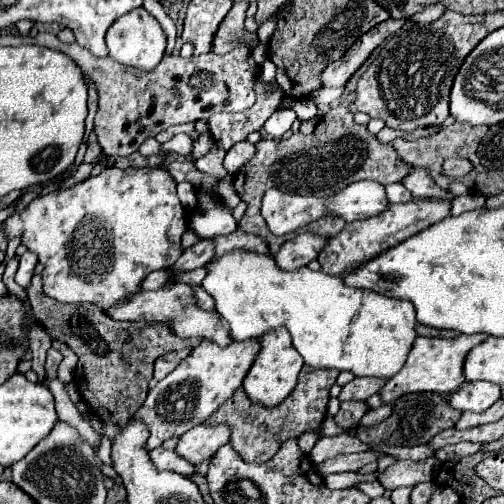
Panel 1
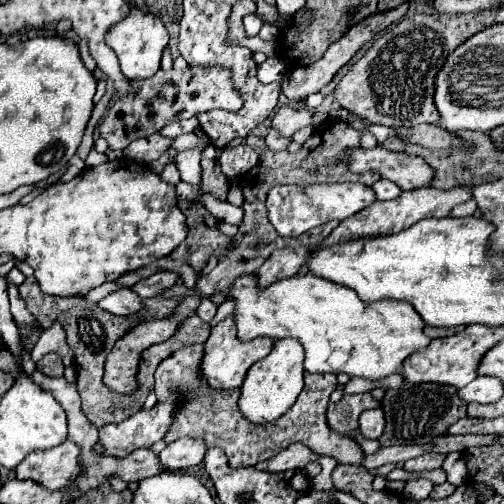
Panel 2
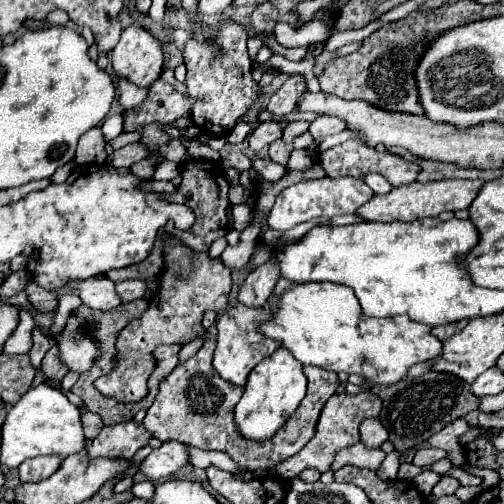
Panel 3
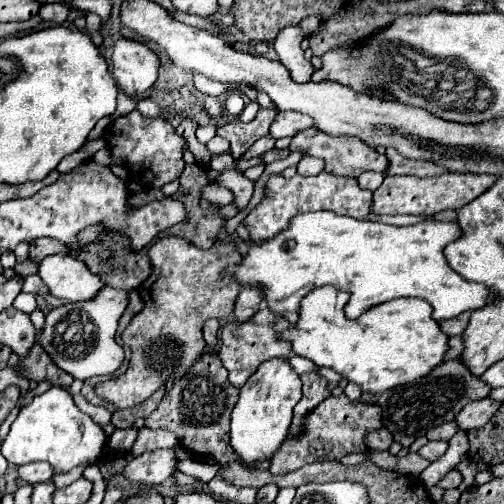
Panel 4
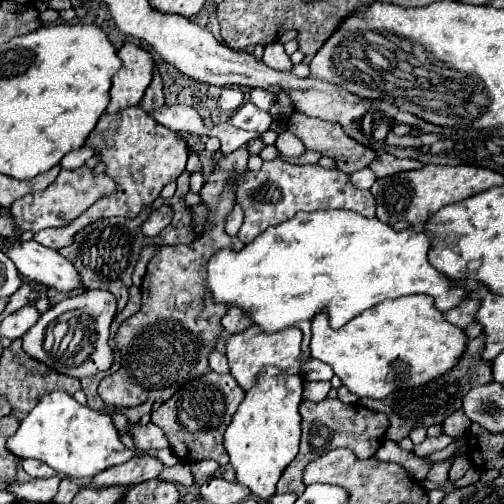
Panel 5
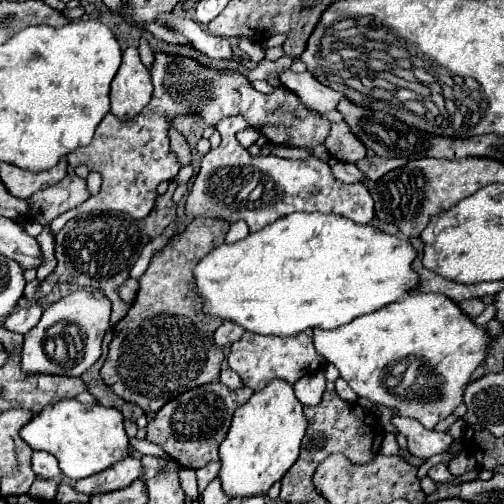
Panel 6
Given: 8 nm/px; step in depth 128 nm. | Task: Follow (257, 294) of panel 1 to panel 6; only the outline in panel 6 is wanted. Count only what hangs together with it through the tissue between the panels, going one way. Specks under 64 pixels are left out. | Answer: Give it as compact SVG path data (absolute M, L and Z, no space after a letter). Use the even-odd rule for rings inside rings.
M410 294L396 304L360 316L352 320L352 324L344 324L332 332L314 328L316 350L338 368L340 376L360 398L394 408L400 416L416 418L428 430L450 416L462 402L464 384L468 384L472 372L484 360L488 342L484 328L478 328L450 298L442 294Z

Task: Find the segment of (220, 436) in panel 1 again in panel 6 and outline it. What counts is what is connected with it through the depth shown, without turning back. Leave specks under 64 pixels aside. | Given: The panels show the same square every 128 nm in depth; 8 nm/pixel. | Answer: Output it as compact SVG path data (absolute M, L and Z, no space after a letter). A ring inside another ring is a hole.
M128 456L96 476L88 476L84 480L78 480L74 488L82 494L88 494L88 496L100 494L100 492L112 492L112 490L120 490L120 488L130 486L134 480L142 478L142 474L144 474L144 466L142 466L140 458Z

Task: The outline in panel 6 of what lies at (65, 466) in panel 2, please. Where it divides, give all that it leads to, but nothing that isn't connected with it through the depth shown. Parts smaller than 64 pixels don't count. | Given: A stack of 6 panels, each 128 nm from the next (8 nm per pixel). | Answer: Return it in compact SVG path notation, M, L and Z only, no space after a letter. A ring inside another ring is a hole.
M34 452L32 454L32 470L38 478L56 478L60 474L60 466L56 462L56 458L48 452Z

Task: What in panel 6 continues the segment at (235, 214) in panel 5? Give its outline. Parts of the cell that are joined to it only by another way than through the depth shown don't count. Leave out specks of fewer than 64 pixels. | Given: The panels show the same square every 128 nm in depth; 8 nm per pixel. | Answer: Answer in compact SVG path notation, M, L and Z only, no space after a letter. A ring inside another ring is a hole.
M238 220L236 224L230 224L230 230L226 234L226 242L232 244L232 242L238 242L238 240L242 240L246 236L248 236L248 226L242 220Z

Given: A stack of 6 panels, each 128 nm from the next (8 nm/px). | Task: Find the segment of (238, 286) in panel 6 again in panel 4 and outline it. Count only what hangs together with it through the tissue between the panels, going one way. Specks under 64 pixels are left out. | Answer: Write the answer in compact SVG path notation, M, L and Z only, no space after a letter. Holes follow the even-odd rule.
M308 212L294 216L288 230L262 246L250 246L242 264L238 268L228 268L224 278L262 288L268 308L276 314L288 310L296 312L300 300L314 286L332 284L352 294L346 304L348 318L358 318L368 308L394 298L418 296L432 304L432 318L442 322L462 312L484 308L492 294L484 284L466 282L446 264L442 252L446 244L460 236L462 230L458 222L426 220L414 226L390 226L338 216L334 212Z

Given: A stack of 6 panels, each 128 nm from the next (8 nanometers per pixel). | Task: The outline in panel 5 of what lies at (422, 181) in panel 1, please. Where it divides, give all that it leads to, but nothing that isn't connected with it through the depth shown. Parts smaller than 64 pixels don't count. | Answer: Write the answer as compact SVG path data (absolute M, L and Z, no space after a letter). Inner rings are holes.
M294 112L288 124L290 132L294 132L294 136L298 136L308 150L332 158L336 162L336 168L346 174L366 168L376 158L376 152L372 152L372 148L364 148L346 136L340 124L308 118L300 112Z

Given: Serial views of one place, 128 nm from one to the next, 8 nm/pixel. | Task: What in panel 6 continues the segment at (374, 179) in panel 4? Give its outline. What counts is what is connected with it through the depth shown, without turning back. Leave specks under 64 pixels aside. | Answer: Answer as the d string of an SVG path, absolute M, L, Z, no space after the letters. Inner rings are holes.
M336 162L336 164L332 166L332 174L334 174L338 180L342 180L342 182L350 182L350 184L354 184L354 182L366 182L366 180L368 180L366 174L360 172L360 170L356 168L356 164Z

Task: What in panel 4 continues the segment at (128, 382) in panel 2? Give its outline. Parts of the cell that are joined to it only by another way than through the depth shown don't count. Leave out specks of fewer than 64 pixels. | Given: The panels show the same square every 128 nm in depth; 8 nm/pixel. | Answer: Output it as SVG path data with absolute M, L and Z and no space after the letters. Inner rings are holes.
M162 236L148 252L152 262L150 278L138 288L144 308L132 318L122 332L122 340L132 350L128 370L112 380L96 384L96 394L116 404L116 408L130 408L150 398L158 386L170 386L202 356L206 342L202 338L202 326L208 318L224 320L230 316L240 284L222 280L222 272L228 266L240 264L240 252L226 242L216 242L208 250L200 250L184 238Z

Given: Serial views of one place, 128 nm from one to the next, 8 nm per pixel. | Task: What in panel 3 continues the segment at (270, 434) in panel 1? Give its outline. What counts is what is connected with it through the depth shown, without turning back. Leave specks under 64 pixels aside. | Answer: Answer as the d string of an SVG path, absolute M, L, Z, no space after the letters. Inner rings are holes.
M210 338L204 342L204 346L186 362L178 364L170 376L166 376L160 386L158 394L148 408L148 414L144 418L144 426L160 440L178 440L202 450L220 450L226 452L238 466L256 472L274 468L278 462L294 456L302 446L316 434L316 422L320 416L320 410L324 408L326 400L336 392L338 388L338 374L320 370L314 366L304 368L304 376L308 378L308 394L296 408L296 412L288 418L288 422L272 436L272 440L254 442L244 436L240 436L240 430L234 422L234 406L236 400L240 400L240 388L222 380L214 368L212 368L212 354L214 354L216 338ZM362 442L354 444L352 448L344 448L336 454L336 462L338 462L338 468L342 466L356 466L356 468L370 468L370 470L376 470L384 460L384 452L378 448L378 450L372 450L372 448L366 448Z

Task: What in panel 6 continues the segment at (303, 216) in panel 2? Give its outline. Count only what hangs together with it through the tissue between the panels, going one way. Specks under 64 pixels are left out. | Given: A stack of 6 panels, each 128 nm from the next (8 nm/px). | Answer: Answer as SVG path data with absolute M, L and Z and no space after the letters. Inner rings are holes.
M240 114L216 126L222 134L222 142L202 158L200 172L186 200L186 214L210 214L228 222L244 220L250 232L258 232L266 224L292 212L334 212L358 224L366 224L374 218L374 202L368 188L364 184L344 184L336 180L330 166L314 156L306 160L284 160L278 156L252 158L234 138L236 132L248 126Z

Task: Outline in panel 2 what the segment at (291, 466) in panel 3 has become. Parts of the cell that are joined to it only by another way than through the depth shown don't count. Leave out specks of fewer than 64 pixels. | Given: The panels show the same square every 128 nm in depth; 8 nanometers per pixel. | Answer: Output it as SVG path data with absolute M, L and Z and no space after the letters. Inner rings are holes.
M344 394L340 404L330 404L328 408L328 424L332 430L348 434L350 430L358 428L358 416L368 408L378 408L380 404L370 394Z

